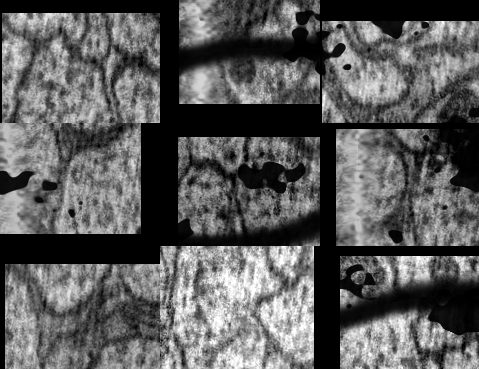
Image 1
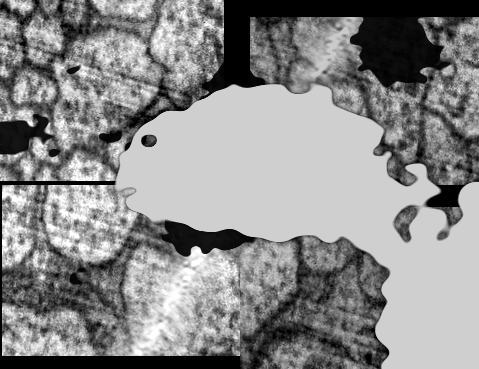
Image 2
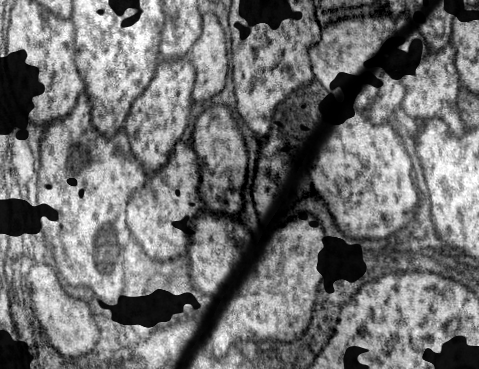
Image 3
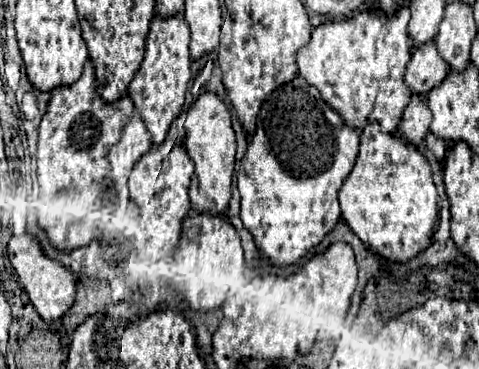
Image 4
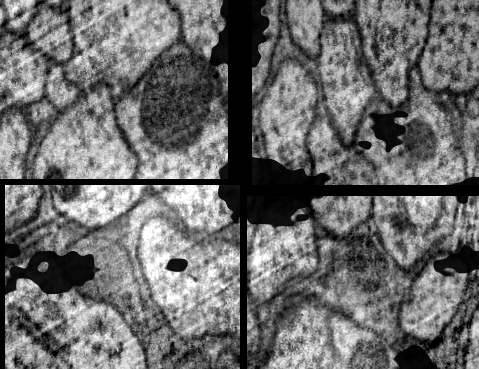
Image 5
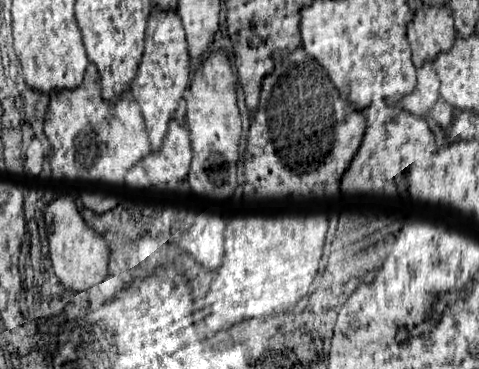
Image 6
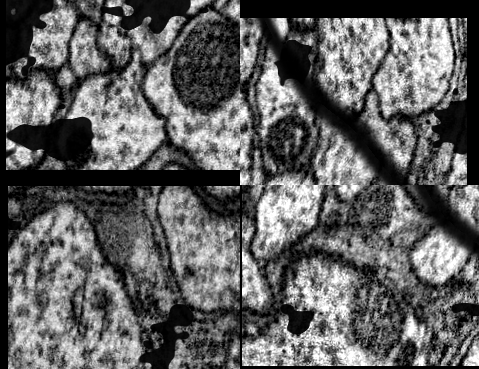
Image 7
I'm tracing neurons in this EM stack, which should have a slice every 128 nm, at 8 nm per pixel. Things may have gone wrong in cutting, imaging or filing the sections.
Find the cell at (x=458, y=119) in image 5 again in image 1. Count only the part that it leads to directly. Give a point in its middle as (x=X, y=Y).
(x=217, y=280)

